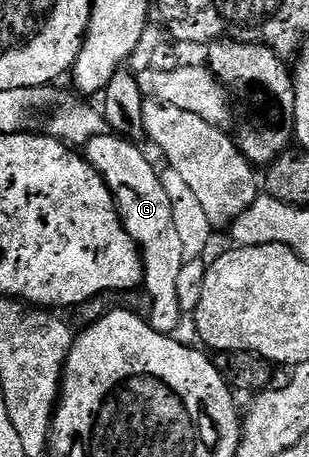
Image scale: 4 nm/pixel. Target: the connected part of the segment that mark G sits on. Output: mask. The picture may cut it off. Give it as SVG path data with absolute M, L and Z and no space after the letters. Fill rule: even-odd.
M114 134L95 136L85 145L85 159L99 171L101 178L107 184L107 189L111 191L111 196L115 199L115 208L119 211L119 220L123 223L123 229L131 235L131 240L141 253L142 287L153 302L153 310L149 317L150 326L163 336L170 336L178 333L179 323L185 320L185 313L181 310L177 298L177 278L180 277L185 261L184 247L181 246L180 235L177 234L176 223L173 222L173 206L169 196L165 194L160 173L147 161L146 154L139 147L138 143Z

